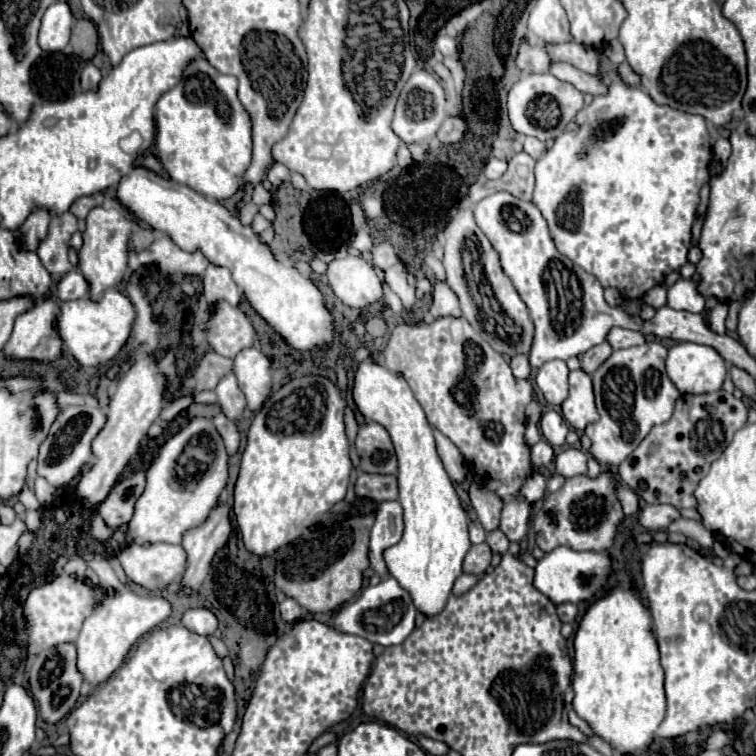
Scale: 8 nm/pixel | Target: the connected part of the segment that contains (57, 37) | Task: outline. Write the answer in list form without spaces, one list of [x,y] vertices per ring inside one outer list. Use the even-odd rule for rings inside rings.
[[[55,1],[41,19],[39,47],[49,53],[61,51],[69,43],[71,25],[73,25],[73,15],[69,5],[63,1]]]

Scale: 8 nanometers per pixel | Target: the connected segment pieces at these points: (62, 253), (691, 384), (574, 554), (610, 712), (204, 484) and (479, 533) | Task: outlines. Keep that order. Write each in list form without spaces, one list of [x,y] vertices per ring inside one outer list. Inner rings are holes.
[[[65,211],[65,215],[51,217],[47,237],[41,239],[37,247],[37,255],[51,275],[65,275],[73,269],[67,253],[69,253],[69,239],[75,231],[77,231],[77,219],[73,213]]]
[[[677,343],[667,355],[667,375],[679,393],[719,391],[727,377],[723,357],[707,345]]]
[[[557,547],[537,563],[535,567],[535,587],[547,595],[555,605],[559,603],[581,603],[591,601],[597,593],[607,587],[607,581],[613,575],[611,557],[597,551],[573,551],[569,547]]]
[[[617,585],[607,597],[597,599],[589,607],[575,633],[573,709],[615,753],[641,755],[649,751],[655,731],[665,717],[663,681],[665,673],[659,663],[651,613],[641,595],[631,587]]]
[[[195,417],[189,425],[173,435],[159,451],[157,459],[145,471],[145,491],[135,503],[135,513],[129,521],[129,533],[135,543],[181,543],[189,527],[197,527],[209,517],[227,483],[227,451],[213,423]],[[181,463],[187,471],[185,479],[177,479],[175,467]]]
[[[478,521],[469,524],[469,538],[472,544],[479,544],[485,541],[487,532]]]

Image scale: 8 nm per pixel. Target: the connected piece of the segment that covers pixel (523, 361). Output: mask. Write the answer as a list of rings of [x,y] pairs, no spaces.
[[[517,355],[511,359],[511,371],[517,379],[529,379],[531,375],[531,367],[529,367],[529,361],[525,355]]]

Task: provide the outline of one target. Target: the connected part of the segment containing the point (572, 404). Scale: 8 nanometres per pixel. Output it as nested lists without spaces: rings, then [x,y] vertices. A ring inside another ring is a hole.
[[[577,369],[569,373],[569,381],[571,381],[569,397],[561,403],[561,411],[563,411],[565,421],[575,431],[583,431],[589,423],[595,423],[599,419],[597,409],[595,409],[591,377],[583,373],[581,369]]]

